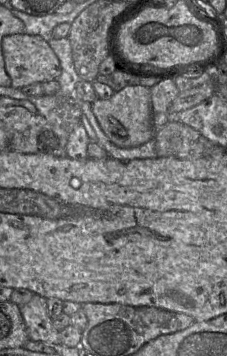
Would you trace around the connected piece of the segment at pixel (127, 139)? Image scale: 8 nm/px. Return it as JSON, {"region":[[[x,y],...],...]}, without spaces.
{"region":[[[128,86],[115,92],[109,99],[97,99],[92,111],[108,139],[120,148],[132,148],[145,144],[154,138],[152,123],[152,100],[149,87]]]}

